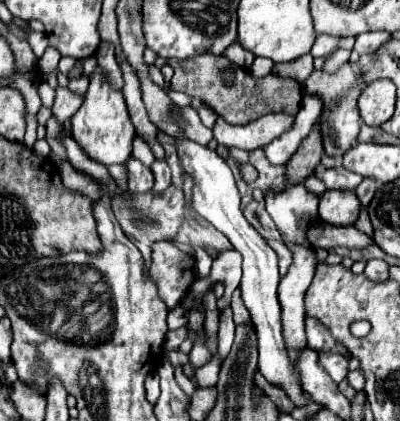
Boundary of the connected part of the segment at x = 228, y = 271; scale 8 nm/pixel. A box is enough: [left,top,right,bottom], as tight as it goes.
[193,249,241,312]

